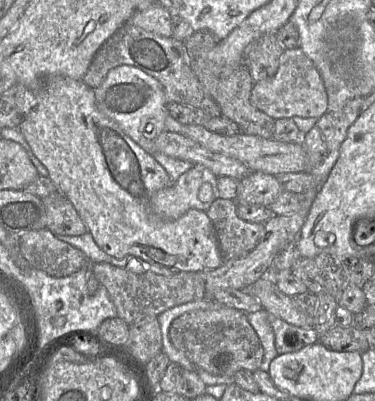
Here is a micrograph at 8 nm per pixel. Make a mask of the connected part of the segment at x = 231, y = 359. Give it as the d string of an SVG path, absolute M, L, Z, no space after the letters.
M225 305L186 312L172 321L169 338L188 360L210 374L233 377L239 370L254 372L260 369L264 350L247 314Z

